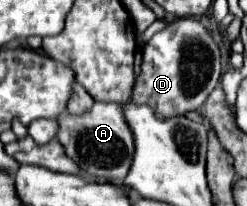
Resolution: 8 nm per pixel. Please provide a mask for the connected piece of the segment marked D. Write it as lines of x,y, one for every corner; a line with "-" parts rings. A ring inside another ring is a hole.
177,18
171,20
171,24
165,30
157,32
147,42
143,50
141,72
133,86
133,100
135,104
147,104
149,108
155,108
159,116
179,116
191,110
199,110
203,106
203,100
207,100
207,96
219,84
219,74
221,74
221,48
211,36
211,32
193,18

